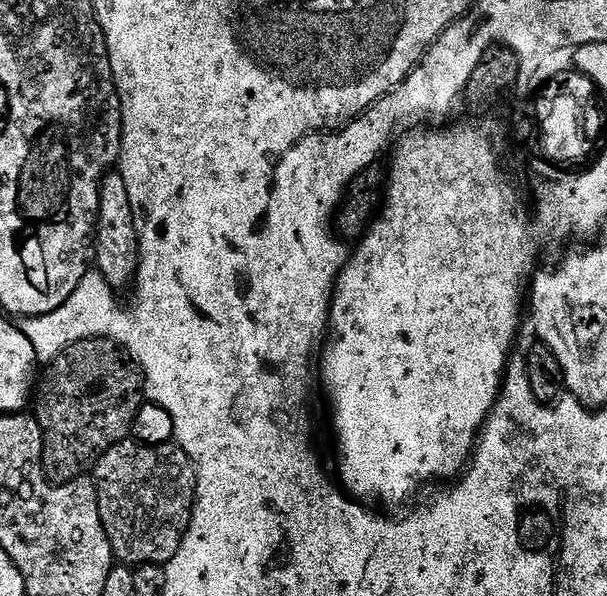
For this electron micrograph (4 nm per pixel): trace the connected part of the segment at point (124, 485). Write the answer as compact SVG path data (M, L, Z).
M137 440L119 442L96 461L94 481L102 524L113 555L132 568L171 560L186 536L196 506L196 469L184 449L171 441L157 446Z

